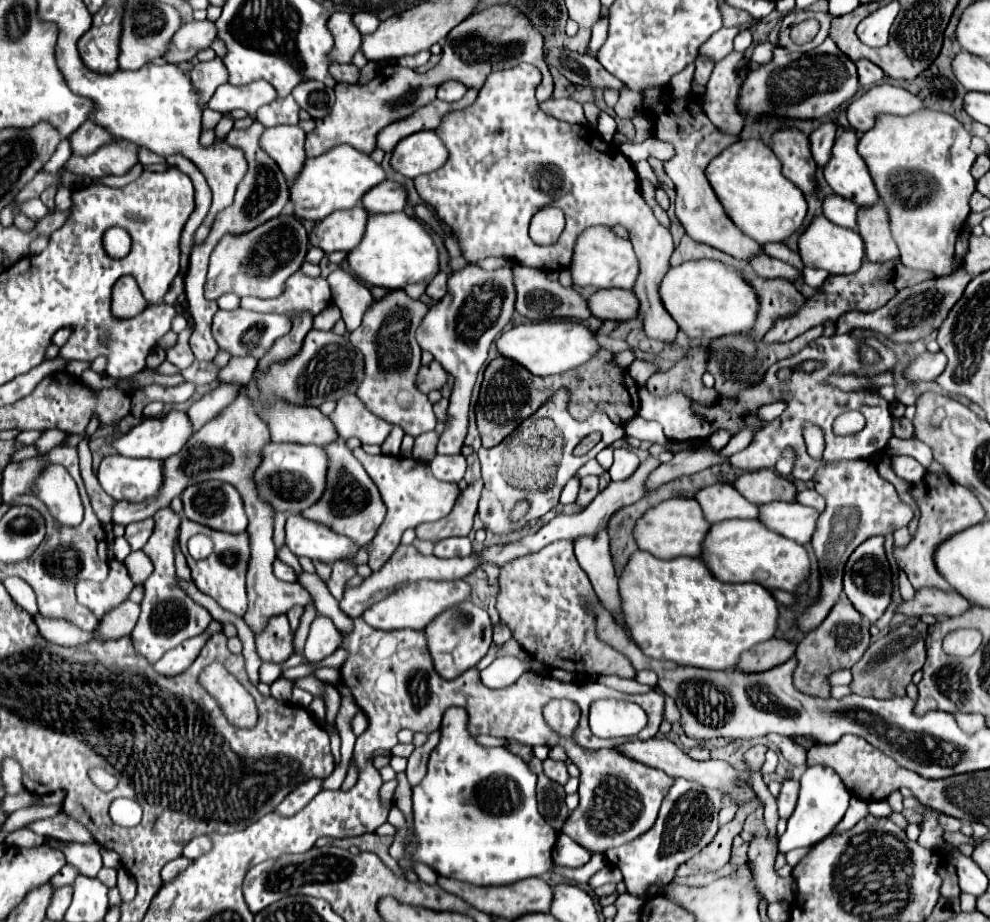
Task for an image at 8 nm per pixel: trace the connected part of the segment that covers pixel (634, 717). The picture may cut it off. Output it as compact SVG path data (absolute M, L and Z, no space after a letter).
M594 701L590 729L596 737L632 737L648 723L648 715L630 701Z

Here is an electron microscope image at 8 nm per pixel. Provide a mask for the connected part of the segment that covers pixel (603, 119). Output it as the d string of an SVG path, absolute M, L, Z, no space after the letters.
M601 111L599 114L597 131L600 133L600 137L604 139L605 143L611 143L613 141L613 135L616 130L617 124L615 120L607 113Z

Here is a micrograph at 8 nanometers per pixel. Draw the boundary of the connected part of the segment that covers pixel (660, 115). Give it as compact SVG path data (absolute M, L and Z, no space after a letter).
M646 89L644 97L650 97L654 103L654 109L650 113L652 121L654 121L654 135L658 139L670 141L676 147L676 157L664 163L664 169L668 173L668 177L674 181L676 185L676 217L680 219L682 227L686 229L686 233L700 243L706 243L710 247L716 247L728 255L732 255L734 259L742 259L746 263L750 263L754 257L764 255L764 249L758 241L746 237L734 223L732 219L726 215L724 205L720 203L720 199L716 199L716 193L712 189L712 185L706 179L706 167L708 163L728 145L732 145L734 141L738 141L738 137L732 135L724 135L720 133L710 119L700 113L696 97L688 97L682 101L674 101L672 95L668 95L668 91L662 89Z

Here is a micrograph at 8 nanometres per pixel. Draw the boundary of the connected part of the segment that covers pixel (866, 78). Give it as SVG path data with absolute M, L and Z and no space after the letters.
M862 59L856 63L858 67L858 77L860 77L860 85L862 87L870 87L870 85L878 85L884 79L884 73L880 67L876 67L874 63Z

